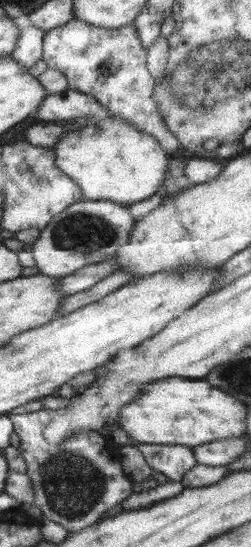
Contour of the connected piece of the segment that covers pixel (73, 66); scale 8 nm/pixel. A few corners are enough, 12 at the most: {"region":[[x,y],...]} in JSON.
{"region":[[76,18],[48,31],[44,61],[72,89],[183,148],[154,98],[137,23]]}

